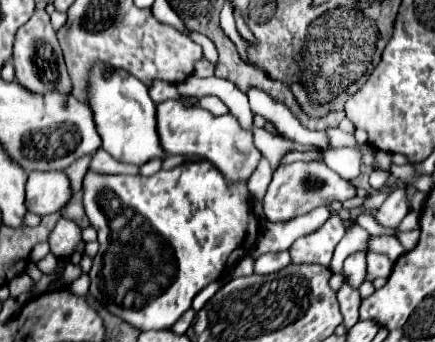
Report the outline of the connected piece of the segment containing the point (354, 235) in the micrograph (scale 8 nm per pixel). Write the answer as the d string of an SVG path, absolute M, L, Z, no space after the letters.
M353 226L343 236L343 240L337 244L337 248L335 248L335 254L333 254L333 260L331 260L331 272L333 274L341 274L343 272L343 260L349 254L353 254L357 250L363 250L365 252L367 250L367 238L369 238L369 234L363 228Z

